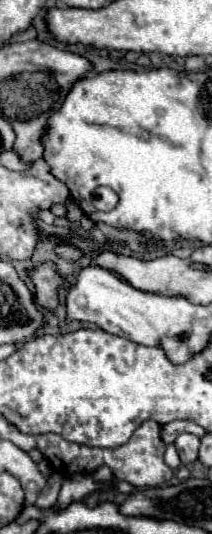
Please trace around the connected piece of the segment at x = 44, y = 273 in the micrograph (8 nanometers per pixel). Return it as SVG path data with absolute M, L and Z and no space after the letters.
M42 262L28 270L28 278L32 280L36 288L34 302L44 310L54 310L58 306L58 290L62 288L64 280L58 272L58 266L54 262Z

